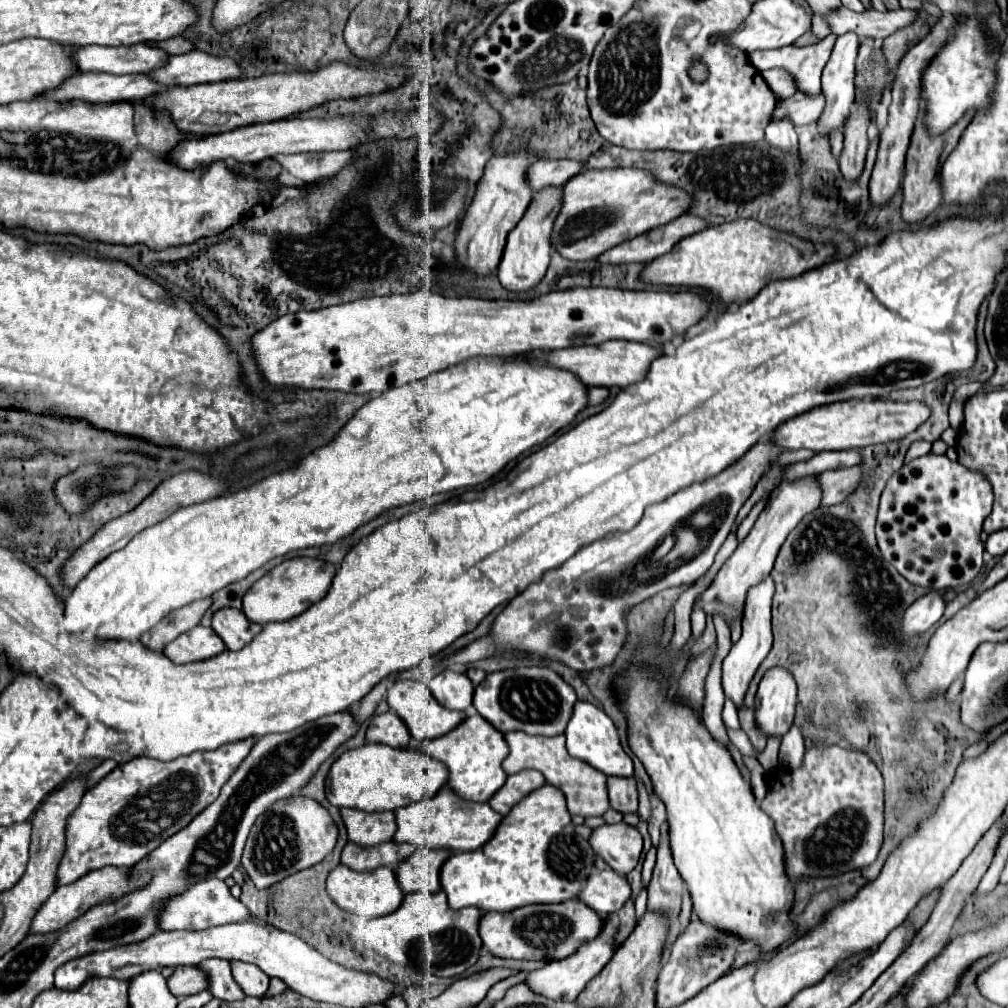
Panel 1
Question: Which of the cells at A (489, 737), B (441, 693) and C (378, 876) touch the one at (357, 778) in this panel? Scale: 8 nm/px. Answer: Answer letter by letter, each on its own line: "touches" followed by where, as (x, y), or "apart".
A: touches (431, 758)
B: apart
C: apart

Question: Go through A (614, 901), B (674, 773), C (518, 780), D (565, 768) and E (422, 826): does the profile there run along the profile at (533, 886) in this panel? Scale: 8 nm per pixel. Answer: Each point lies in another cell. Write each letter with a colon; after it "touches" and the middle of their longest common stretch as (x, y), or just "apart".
A: touches (584, 881)
B: apart
C: touches (523, 798)
D: touches (563, 794)
E: touches (482, 844)

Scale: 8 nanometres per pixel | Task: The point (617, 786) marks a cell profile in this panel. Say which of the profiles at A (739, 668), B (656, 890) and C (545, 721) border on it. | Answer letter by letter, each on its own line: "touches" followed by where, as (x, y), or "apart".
A: apart
B: apart
C: apart

